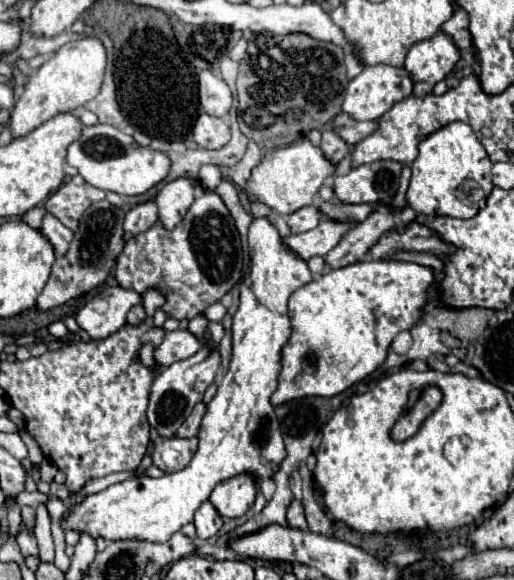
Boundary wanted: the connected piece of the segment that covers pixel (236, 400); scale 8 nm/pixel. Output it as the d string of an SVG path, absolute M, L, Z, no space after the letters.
M254 218L250 224L250 274L244 278L244 284L240 284L240 306L232 320L232 360L226 376L222 378L216 396L208 404L208 412L202 420L200 432L198 432L198 452L192 456L192 462L180 470L166 474L162 478L150 478L142 476L136 480L124 480L120 484L112 484L106 490L98 494L86 496L84 502L72 504L64 516L60 518L60 526L64 530L76 530L90 534L92 538L104 538L104 540L126 540L126 538L146 538L150 542L166 542L174 532L178 532L184 524L192 522L194 512L198 506L208 500L214 486L218 482L224 482L236 474L250 472L256 478L270 478L274 476L274 470L286 456L286 448L280 436L278 420L274 414L274 406L270 402L272 392L278 386L278 374L282 368L282 348L290 338L290 318L288 318L288 298L294 290L308 284L312 280L312 272L294 250L290 250L276 226L268 218Z

